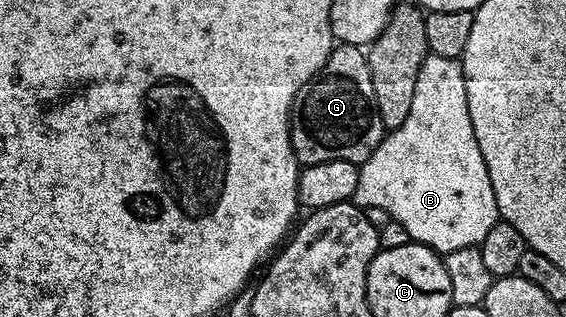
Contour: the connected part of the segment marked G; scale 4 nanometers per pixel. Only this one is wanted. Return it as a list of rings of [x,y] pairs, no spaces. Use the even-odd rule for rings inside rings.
[[[334,45],[331,56],[317,77],[301,86],[295,96],[293,110],[289,114],[289,133],[293,135],[293,151],[302,167],[323,164],[331,160],[347,160],[363,163],[375,152],[375,148],[387,131],[379,108],[375,104],[375,92],[371,88],[371,72],[366,51],[359,46]]]

